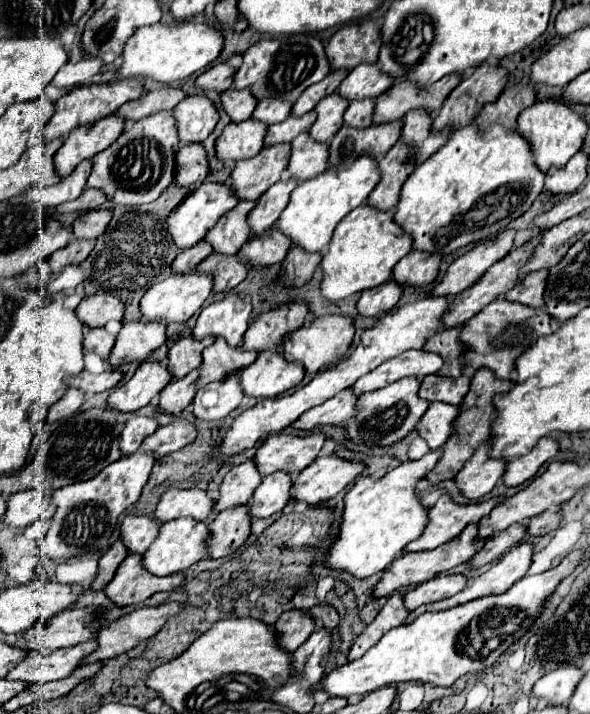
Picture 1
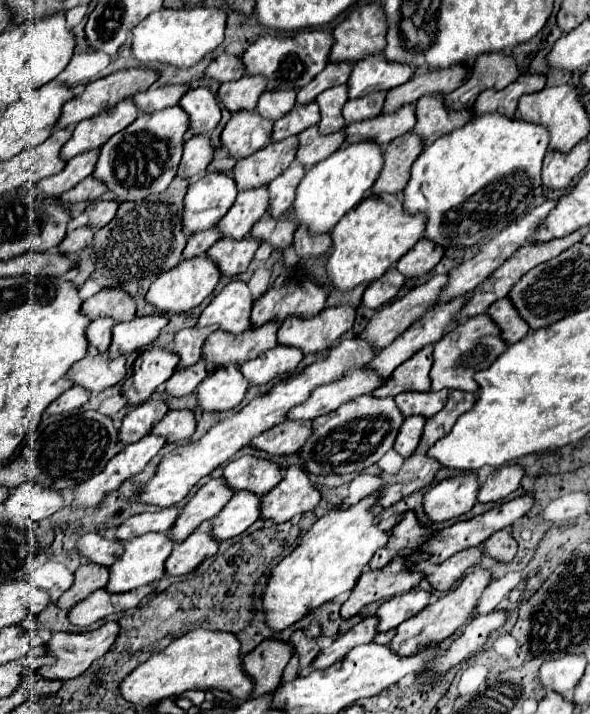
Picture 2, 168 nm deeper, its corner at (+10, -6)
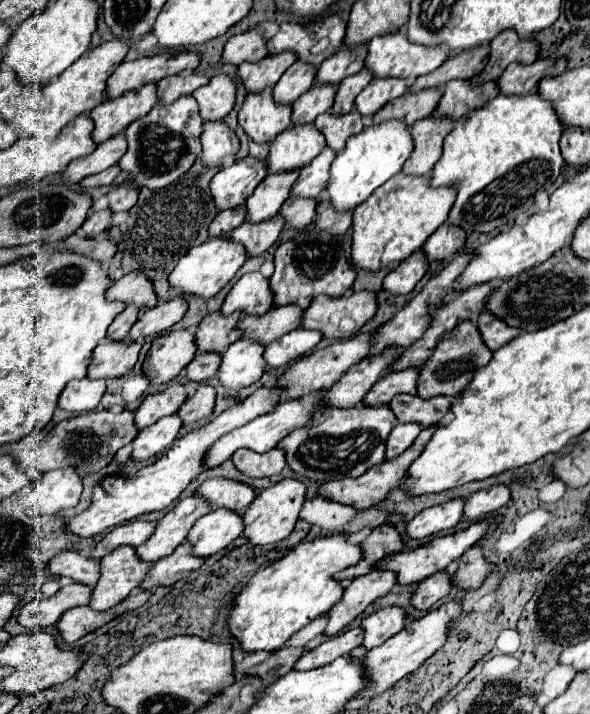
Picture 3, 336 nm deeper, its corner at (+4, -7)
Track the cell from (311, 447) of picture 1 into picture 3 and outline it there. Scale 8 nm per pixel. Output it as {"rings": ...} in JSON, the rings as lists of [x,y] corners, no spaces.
{"rings":[[[223,476],[205,480],[197,492],[203,494],[211,502],[211,506],[231,508],[235,512],[245,510],[251,504],[251,500],[257,496],[255,488],[251,488],[249,484],[239,480],[229,480]]]}

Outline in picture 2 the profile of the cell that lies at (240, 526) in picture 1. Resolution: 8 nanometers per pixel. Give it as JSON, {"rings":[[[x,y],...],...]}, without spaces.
{"rings":[[[201,523],[181,545],[173,549],[165,561],[167,575],[187,575],[195,571],[205,559],[213,557],[219,549],[219,543],[209,539],[209,523]]]}

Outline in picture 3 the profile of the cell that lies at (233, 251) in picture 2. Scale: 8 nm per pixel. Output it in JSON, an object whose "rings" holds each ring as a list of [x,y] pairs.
{"rings":[[[279,214],[259,224],[245,222],[231,232],[231,240],[243,244],[243,248],[247,248],[247,256],[259,256],[267,252],[271,244],[277,242],[277,236],[283,226],[285,226],[285,220]]]}

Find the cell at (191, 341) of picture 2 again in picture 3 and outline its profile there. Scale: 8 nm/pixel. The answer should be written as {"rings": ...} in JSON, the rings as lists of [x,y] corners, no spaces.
{"rings":[[[213,312],[205,316],[195,332],[195,344],[197,354],[223,354],[229,344],[239,340],[239,332],[235,330],[239,320],[239,312],[233,312],[231,316],[221,316],[221,312]]]}

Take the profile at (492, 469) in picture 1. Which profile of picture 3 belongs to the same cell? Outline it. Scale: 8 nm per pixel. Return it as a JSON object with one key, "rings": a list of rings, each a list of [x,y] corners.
{"rings":[[[455,498],[455,500],[443,502],[443,504],[425,508],[409,522],[407,534],[411,538],[425,538],[425,536],[437,534],[441,530],[453,528],[463,518],[463,508],[465,508],[465,498]]]}

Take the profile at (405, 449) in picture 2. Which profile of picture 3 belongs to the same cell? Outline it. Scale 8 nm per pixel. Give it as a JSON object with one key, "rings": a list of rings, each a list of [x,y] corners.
{"rings":[[[397,424],[387,440],[387,460],[403,454],[419,436],[421,430],[423,428],[419,428],[419,424]]]}

